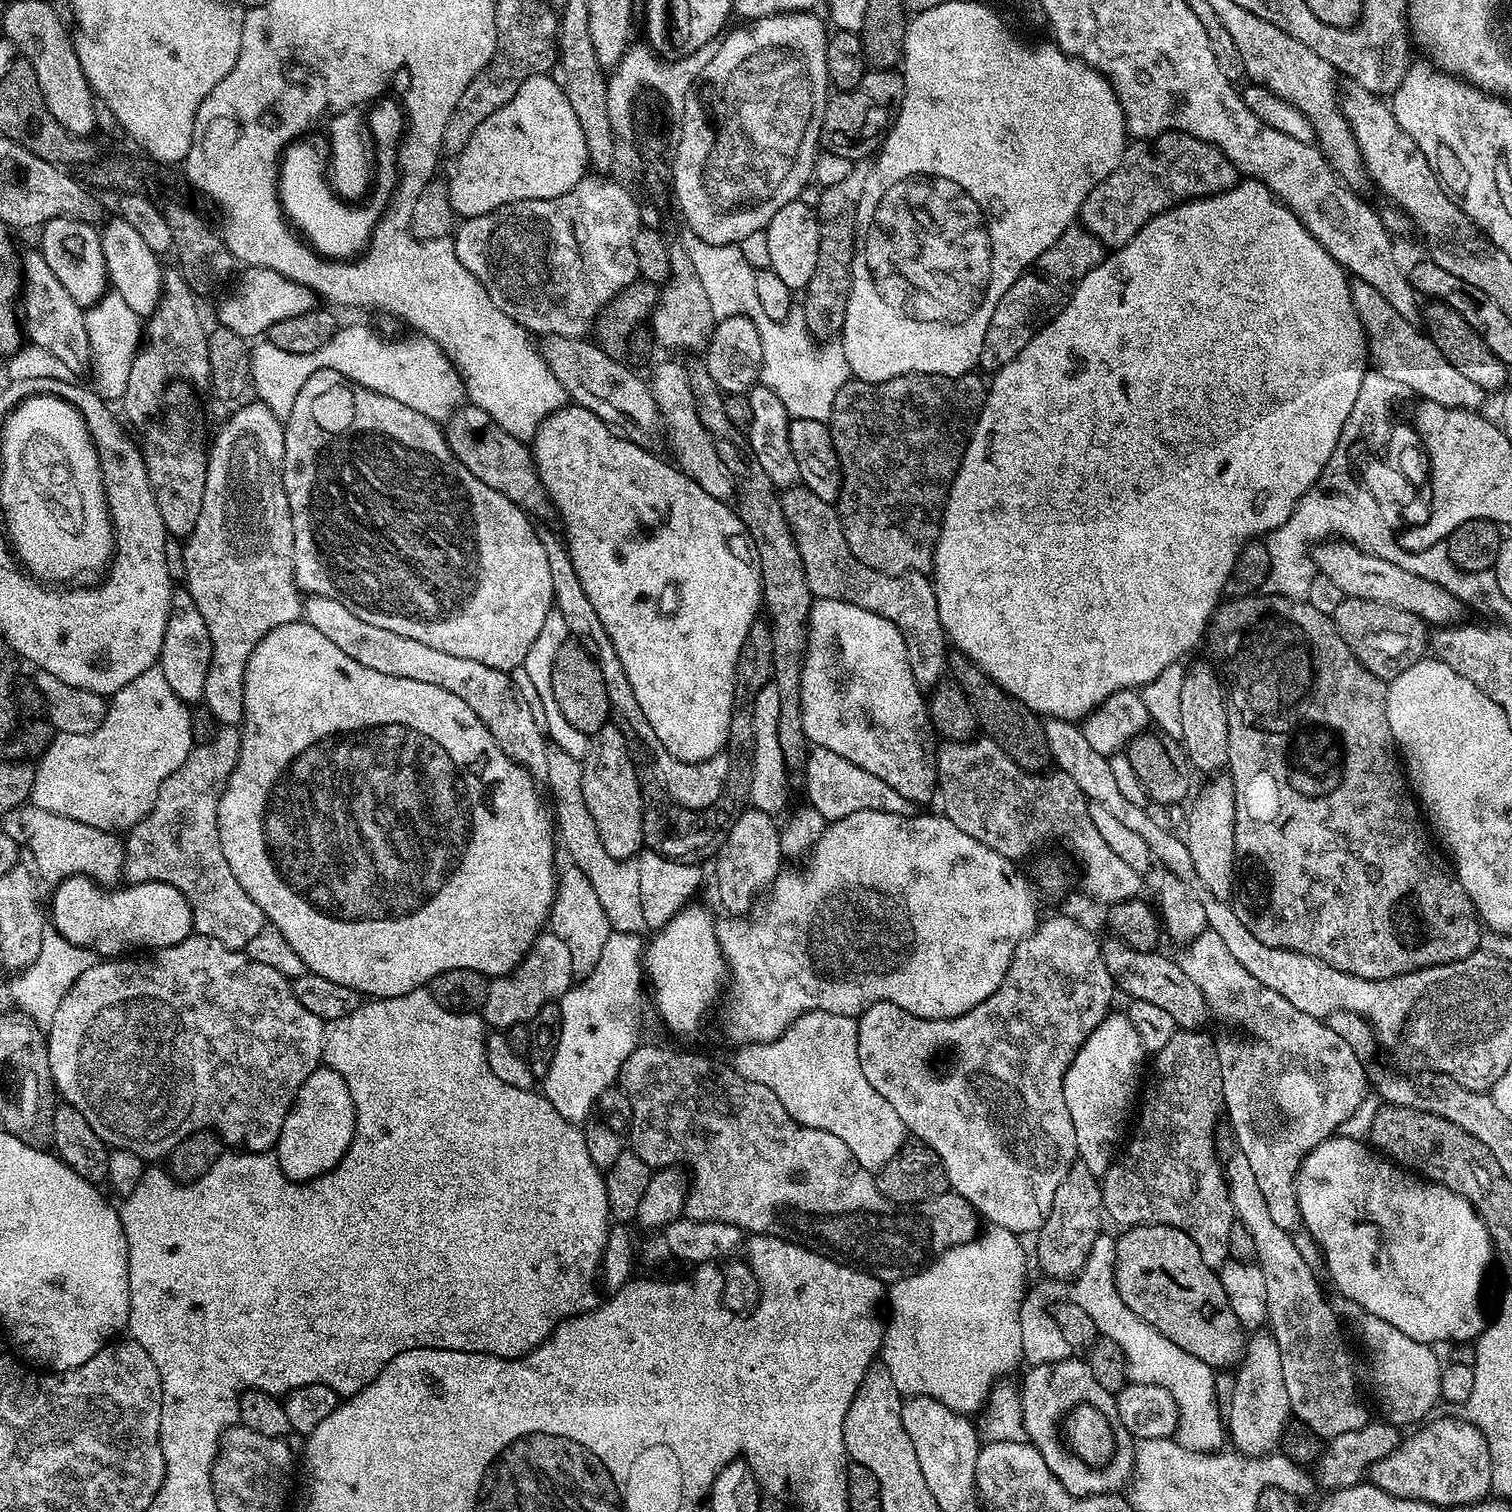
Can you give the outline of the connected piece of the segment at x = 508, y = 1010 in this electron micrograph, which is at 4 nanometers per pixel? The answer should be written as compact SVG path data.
M550 930L541 932L524 955L524 960L507 976L497 976L489 983L488 997L482 1009L484 1023L492 1030L507 1030L516 1025L527 1025L540 1013L544 1004L559 1001L572 987L574 977L570 966L570 950L562 938Z

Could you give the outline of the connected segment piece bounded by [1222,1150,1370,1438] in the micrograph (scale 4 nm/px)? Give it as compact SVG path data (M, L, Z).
M1233 1151L1229 1160L1222 1164L1224 1178L1228 1181L1228 1197L1232 1203L1235 1219L1252 1235L1252 1248L1256 1251L1255 1263L1262 1270L1262 1282L1266 1294L1268 1315L1267 1325L1278 1342L1278 1354L1282 1354L1282 1382L1286 1386L1286 1394L1290 1394L1292 1416L1300 1420L1314 1434L1322 1438L1331 1438L1338 1434L1346 1434L1350 1430L1358 1430L1370 1423L1370 1416L1360 1401L1360 1392L1356 1389L1356 1368L1352 1365L1352 1352L1344 1341L1345 1329L1336 1314L1333 1301L1324 1297L1312 1268L1306 1257L1300 1253L1296 1245L1296 1236L1277 1226L1274 1218L1270 1218L1270 1210L1266 1210L1266 1198L1262 1198L1262 1190L1258 1190L1258 1182L1254 1182L1254 1170L1250 1170L1250 1162L1246 1162L1246 1154Z

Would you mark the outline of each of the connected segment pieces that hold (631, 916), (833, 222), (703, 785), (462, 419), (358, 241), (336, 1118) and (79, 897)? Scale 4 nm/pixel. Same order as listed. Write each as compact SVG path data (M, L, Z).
M555 742L549 743L546 752L547 774L544 778L547 783L549 782L552 794L557 799L556 808L554 804L554 818L557 831L559 835L560 832L562 834L561 843L564 842L566 846L571 865L580 869L590 880L612 930L620 933L643 933L646 926L638 868L633 861L610 857L602 845L602 838L599 837L594 818L591 817L586 800L582 797L582 764L583 761L577 755L575 757Z
M867 159L855 161L848 177L821 191L820 204L815 208L820 223L818 266L814 266L814 278L810 278L807 288L803 289L802 307L808 333L816 342L835 341L844 330L846 302L850 298L852 281L852 259L856 253L858 206L862 202L862 190L866 190L869 171Z
M548 528L539 529L542 550L546 550L546 558L550 558L550 579L554 581L554 594L552 599L554 606L566 618L566 626L569 633L579 640L589 652L595 655L600 663L600 669L604 672L606 682L606 694L608 703L624 715L623 723L630 729L631 735L641 740L652 751L652 760L656 763L656 772L660 775L660 784L669 800L673 804L681 804L684 808L709 808L722 794L726 786L728 771L732 765L727 751L714 754L702 762L682 762L658 742L658 734L646 722L646 714L642 714L642 706L638 706L638 698L634 698L634 690L630 690L630 678L626 678L626 670L622 670L622 662L618 662L618 650L614 650L614 642L610 642L610 634L606 634L606 626L598 619L598 613L594 610L590 598L586 598L586 590L582 590L582 581L574 570L574 562L570 562L567 543L559 535L555 536Z
M470 402L465 403L457 408L452 413L452 417L447 420L446 435L454 458L458 458L458 462L462 462L462 466L466 466L466 470L470 470L470 474L474 474L474 478L478 478L478 482L486 482L486 486L490 486L490 490L498 490L498 494L510 498L510 502L523 508L529 517L553 515L552 499L549 498L548 492L544 489L544 483L540 480L536 461L532 459L531 447L525 441L514 438L514 434L506 434L506 430L502 430L502 426L498 426L494 422L494 418L490 418L490 414L486 414L486 410L482 410Z
M386 96L378 100L367 115L375 152L374 185L363 204L351 204L339 197L328 177L330 143L318 132L305 134L284 149L280 160L279 186L281 207L289 223L325 259L350 260L369 244L378 222L399 184L400 147L407 131L405 109Z
M315 1068L298 1090L292 1109L282 1122L282 1130L276 1139L274 1155L282 1174L291 1180L313 1180L326 1174L346 1154L356 1129L356 1111L350 1098L350 1090L332 1068Z
M70 876L55 885L50 904L50 924L57 928L62 938L76 947L86 948L100 958L120 958L132 954L135 948L155 950L174 946L193 935L192 911L188 900L174 886L162 882L128 884L127 886L101 886L91 876Z

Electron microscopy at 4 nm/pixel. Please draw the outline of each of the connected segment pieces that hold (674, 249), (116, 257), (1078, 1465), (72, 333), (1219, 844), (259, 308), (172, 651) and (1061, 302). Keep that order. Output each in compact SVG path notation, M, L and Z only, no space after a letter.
M673 243L668 253L670 254L670 275L667 284L660 288L660 299L650 317L653 332L651 335L659 347L661 344L672 352L700 354L712 341L718 321L714 309L710 307L706 289L702 286L702 278L698 278L694 270L694 262L690 262L690 254L684 249L683 243Z
M113 218L106 224L100 232L100 241L111 291L120 294L136 315L141 318L150 317L158 306L164 285L165 269L160 268L161 257L154 250L150 250L150 246L146 246L146 241L138 234L138 230L134 230L134 226L130 226L130 222Z
M1069 1358L1052 1365L1029 1367L1024 1384L1019 1385L1024 1433L1033 1446L1046 1458L1046 1466L1072 1496L1102 1496L1116 1494L1129 1487L1132 1469L1136 1466L1137 1441L1122 1426L1116 1397L1094 1378L1083 1359Z
M33 250L33 252L24 252L22 256L22 328L28 336L41 348L44 352L49 352L62 367L68 372L80 372L85 367L89 367L91 361L90 339L87 337L86 326L84 325L85 309L80 308L74 302L74 298L70 298L70 294L66 294L66 290L62 287L62 282L58 282L58 278L54 278L54 270L50 270L50 266L46 266L46 258L43 252Z
M1216 774L1191 801L1192 813L1188 816L1186 843L1190 850L1190 862L1194 862L1195 879L1209 897L1227 901L1233 895L1236 883L1236 851L1234 850L1234 826L1236 825L1236 795L1231 775Z
M245 267L243 271L241 276L239 273L235 277L231 285L232 293L218 304L218 324L221 328L234 330L234 334L245 338L260 338L268 333L274 322L294 318L294 314L306 314L311 308L317 307L315 292L274 270Z
M177 587L172 593L172 605L166 618L166 634L162 638L158 666L162 674L166 674L166 682L170 682L170 690L178 694L183 704L196 706L203 701L211 654L212 643L210 630L206 630L206 618L202 618L198 606L194 606L194 598L188 593L187 587Z
M1082 226L1067 228L1062 238L1042 253L1032 267L1016 279L1014 286L1006 290L1006 294L1002 294L994 310L994 318L990 318L990 326L986 326L986 342L982 342L979 367L985 368L988 374L994 374L1006 366L1006 362L1014 362L1014 358L1026 350L1028 343L1063 310L1078 282L1103 262L1105 255L1106 245L1094 238L1094 234Z

